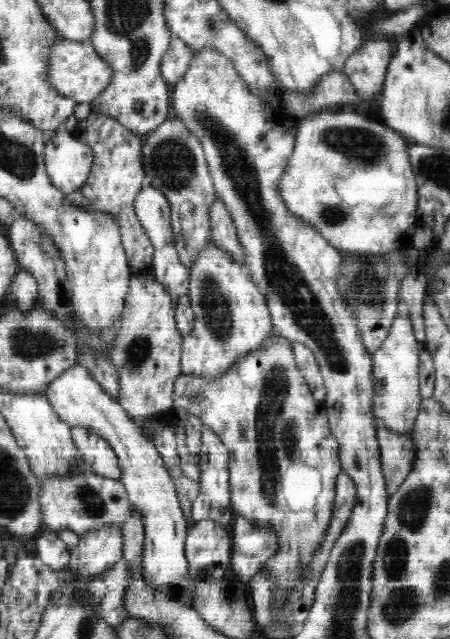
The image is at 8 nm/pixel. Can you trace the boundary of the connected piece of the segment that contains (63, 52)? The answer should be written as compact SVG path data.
M63 37L58 38L53 47L49 47L49 82L61 94L77 103L91 103L97 99L105 87L109 85L113 72L109 62L103 60L97 50L93 48L91 40L69 41Z

